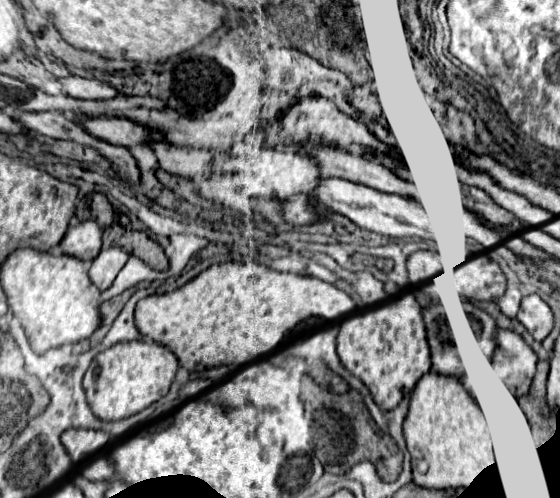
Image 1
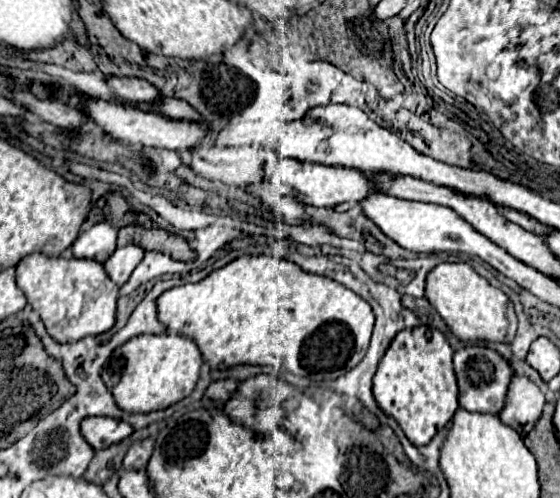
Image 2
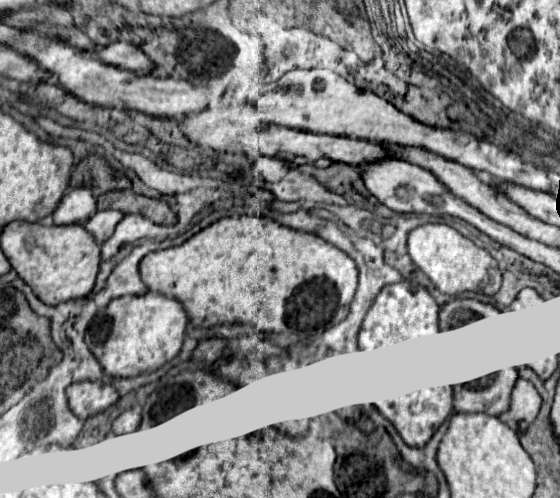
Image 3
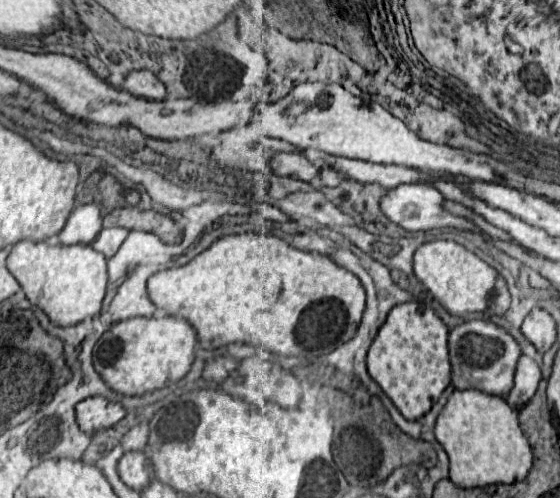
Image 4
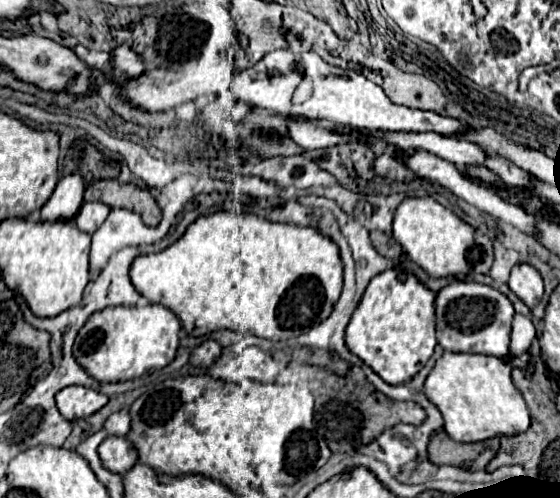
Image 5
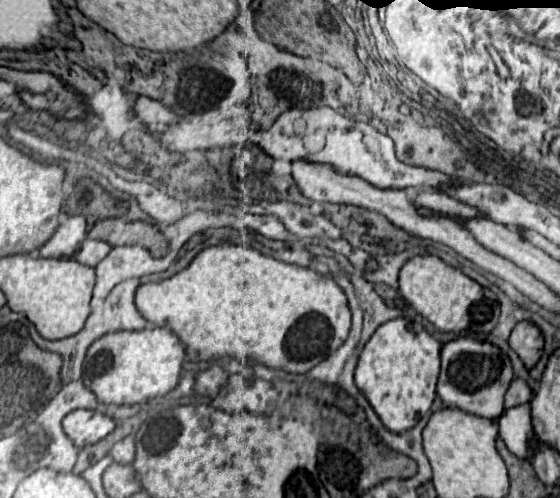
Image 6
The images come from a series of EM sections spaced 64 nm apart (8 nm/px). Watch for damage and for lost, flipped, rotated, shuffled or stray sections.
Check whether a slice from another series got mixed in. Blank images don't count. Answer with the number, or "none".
none

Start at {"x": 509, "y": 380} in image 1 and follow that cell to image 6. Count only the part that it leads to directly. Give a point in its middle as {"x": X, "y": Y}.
{"x": 520, "y": 392}

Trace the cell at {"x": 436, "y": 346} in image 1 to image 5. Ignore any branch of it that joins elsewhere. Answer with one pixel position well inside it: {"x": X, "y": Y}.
{"x": 474, "y": 318}

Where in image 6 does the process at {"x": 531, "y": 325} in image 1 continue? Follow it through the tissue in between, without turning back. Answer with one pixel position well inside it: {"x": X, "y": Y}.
{"x": 527, "y": 341}

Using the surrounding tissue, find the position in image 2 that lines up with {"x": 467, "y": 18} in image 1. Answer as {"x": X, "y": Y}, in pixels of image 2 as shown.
{"x": 453, "y": 50}

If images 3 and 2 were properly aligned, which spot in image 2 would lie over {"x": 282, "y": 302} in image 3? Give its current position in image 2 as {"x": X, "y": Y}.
{"x": 301, "y": 342}

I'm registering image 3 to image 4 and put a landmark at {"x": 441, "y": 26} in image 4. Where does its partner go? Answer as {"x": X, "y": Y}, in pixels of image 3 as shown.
{"x": 436, "y": 3}

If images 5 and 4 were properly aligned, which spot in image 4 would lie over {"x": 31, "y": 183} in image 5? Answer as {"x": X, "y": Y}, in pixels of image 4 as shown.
{"x": 49, "y": 210}

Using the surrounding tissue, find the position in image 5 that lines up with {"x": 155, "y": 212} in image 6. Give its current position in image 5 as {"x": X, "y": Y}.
{"x": 149, "y": 172}

